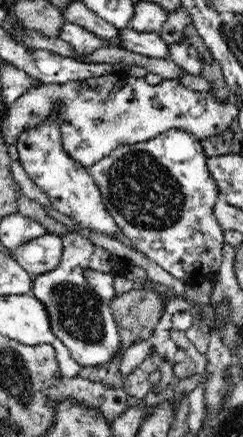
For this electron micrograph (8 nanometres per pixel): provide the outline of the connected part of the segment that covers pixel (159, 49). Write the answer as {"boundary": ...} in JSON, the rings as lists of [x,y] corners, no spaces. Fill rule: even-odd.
{"boundary":[[[128,26],[117,34],[122,49],[153,58],[169,57],[169,45],[156,32],[140,33]]]}

